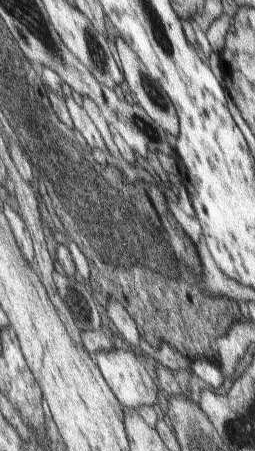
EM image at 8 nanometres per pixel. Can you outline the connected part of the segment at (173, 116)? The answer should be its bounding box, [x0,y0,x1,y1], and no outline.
[117,38,180,136]

